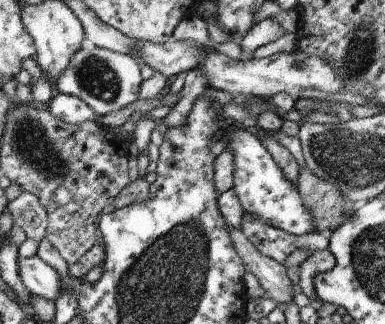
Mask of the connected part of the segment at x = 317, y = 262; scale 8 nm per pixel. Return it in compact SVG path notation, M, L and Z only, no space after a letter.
M327 248L313 250L312 254L299 266L299 282L302 292L310 300L319 300L313 286L313 278L320 272L331 270L335 266L334 254Z

